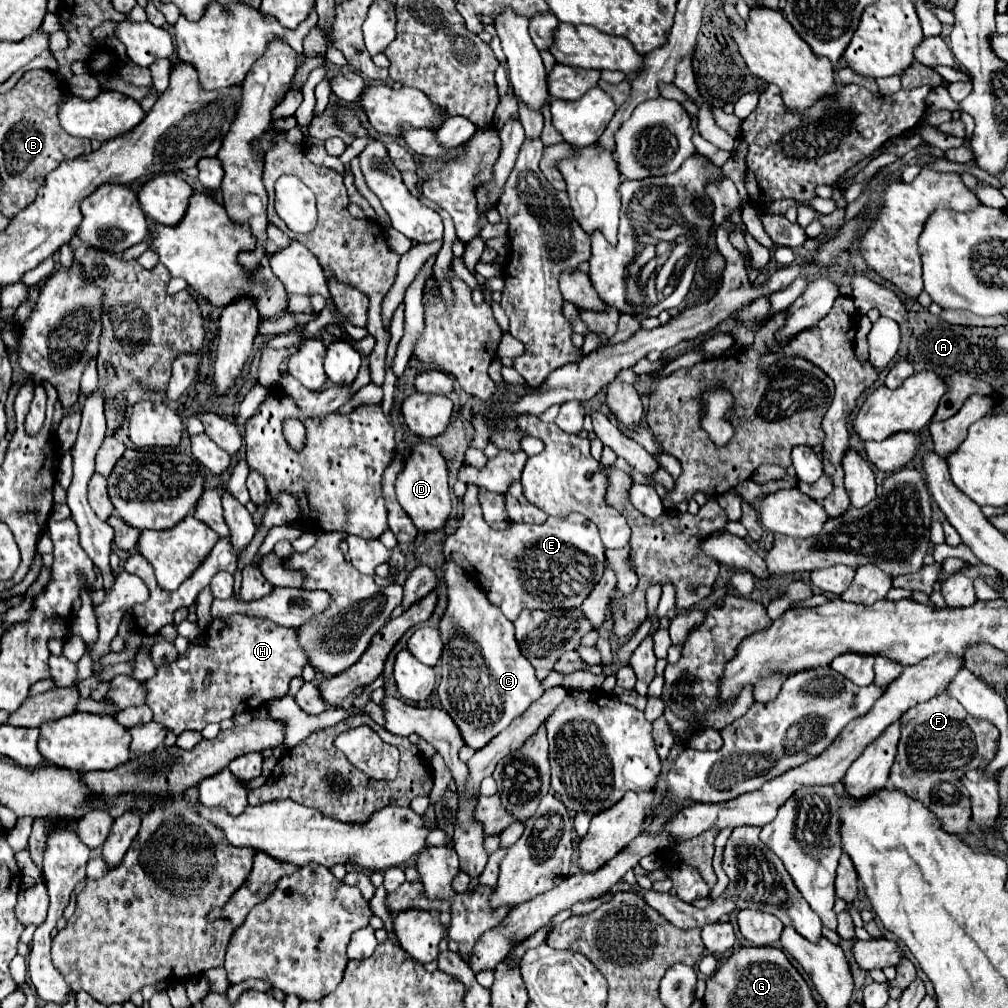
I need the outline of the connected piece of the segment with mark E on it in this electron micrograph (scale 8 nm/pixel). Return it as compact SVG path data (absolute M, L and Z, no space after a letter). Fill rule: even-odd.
M467 486L467 494L463 498L463 518L461 526L453 536L449 536L443 544L443 554L447 562L455 562L461 566L473 580L477 580L479 588L487 594L489 602L497 606L509 620L515 620L521 610L561 610L561 608L577 608L591 594L593 586L603 576L605 568L605 548L599 542L599 530L595 524L587 522L581 514L571 514L571 518L547 518L545 524L511 524L507 530L497 532L483 522L479 504L477 504L477 486ZM577 554L585 554L585 560L579 560Z

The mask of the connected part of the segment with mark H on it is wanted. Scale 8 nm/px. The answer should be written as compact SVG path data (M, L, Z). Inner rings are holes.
M233 614L229 618L215 618L207 626L203 644L189 644L187 652L179 654L175 662L159 666L157 674L145 682L145 704L153 710L153 720L165 724L173 734L185 730L201 732L211 722L221 722L233 718L235 714L263 706L269 700L283 698L289 692L289 682L299 678L307 658L299 650L299 640L295 640L293 628L283 628L267 618L249 618L243 614ZM205 674L211 674L211 684L205 686Z

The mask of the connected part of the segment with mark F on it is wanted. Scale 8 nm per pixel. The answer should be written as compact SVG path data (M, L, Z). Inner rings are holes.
M941 692L901 716L901 738L889 778L895 790L923 802L937 816L943 830L967 834L971 806L961 778L973 768L987 766L995 758L997 740L999 730L993 722L971 716L953 696Z

